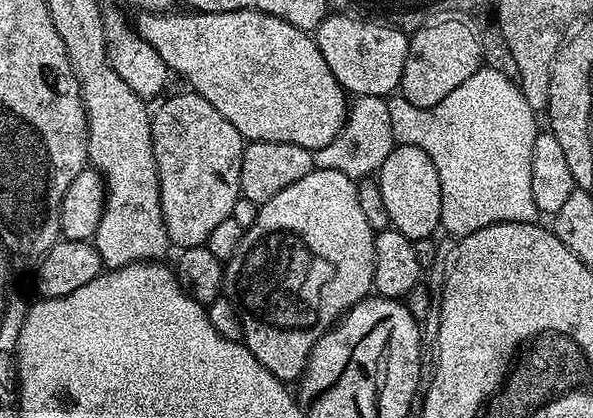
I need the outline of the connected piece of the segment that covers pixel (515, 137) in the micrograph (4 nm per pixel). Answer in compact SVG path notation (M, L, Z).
M483 66L476 70L476 74L472 74L472 78L467 78L462 85L456 86L456 90L452 90L452 94L448 94L448 98L444 98L444 102L440 102L436 106L431 108L412 106L401 94L391 95L387 99L387 106L395 141L398 144L416 146L420 150L424 150L424 154L428 154L428 158L432 158L432 166L436 166L436 174L440 174L440 190L442 191L441 227L443 229L447 228L455 238L467 236L476 230L484 230L484 226L492 226L500 222L533 224L539 219L540 213L536 206L536 198L532 198L532 146L538 137L540 125L534 121L536 110L532 106L528 106L522 89L518 87L513 79L505 77L504 74L500 74L497 70Z

